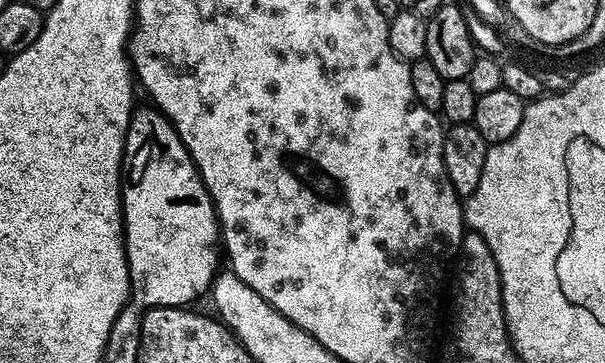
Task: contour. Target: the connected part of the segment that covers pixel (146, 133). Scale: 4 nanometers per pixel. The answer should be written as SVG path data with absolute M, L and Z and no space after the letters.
M138 106L134 110L125 138L121 213L125 216L125 256L129 281L137 282L137 296L144 303L154 303L156 307L185 307L196 304L193 302L212 288L213 279L219 273L217 251L219 255L222 230L211 197L179 133L156 106L148 106Z

